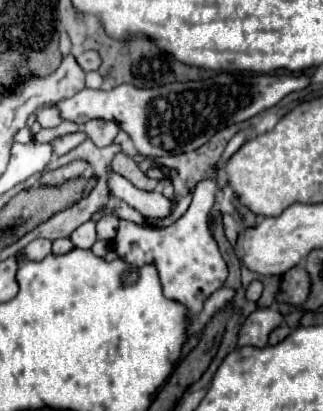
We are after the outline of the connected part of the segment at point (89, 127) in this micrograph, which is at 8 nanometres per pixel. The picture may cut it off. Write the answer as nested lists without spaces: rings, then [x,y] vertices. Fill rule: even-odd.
[[[90,119],[88,123],[82,125],[82,129],[96,143],[96,147],[108,147],[114,141],[116,133],[120,131],[120,127],[114,121],[104,119]]]

